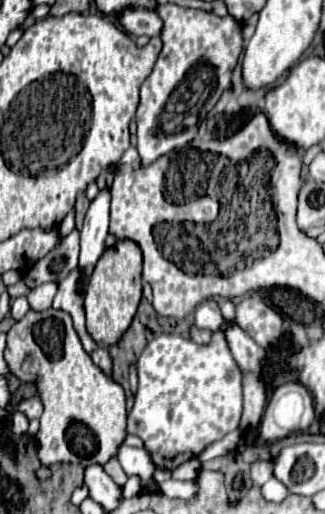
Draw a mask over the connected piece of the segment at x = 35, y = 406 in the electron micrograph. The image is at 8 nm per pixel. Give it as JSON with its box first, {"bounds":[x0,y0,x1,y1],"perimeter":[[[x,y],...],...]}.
{"bounds":[18,396,44,420],"perimeter":[[[34,396],[34,398],[22,400],[22,402],[18,404],[18,410],[20,410],[22,414],[26,414],[26,416],[28,416],[28,420],[32,420],[32,418],[40,418],[40,414],[42,414],[44,406],[42,406],[40,396]]]}

